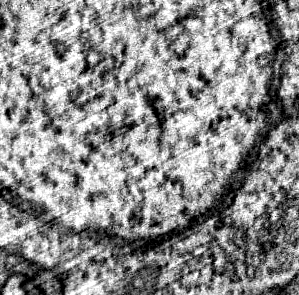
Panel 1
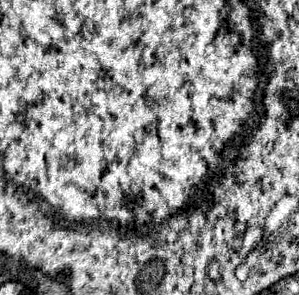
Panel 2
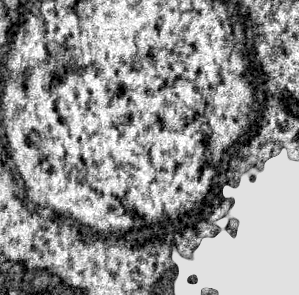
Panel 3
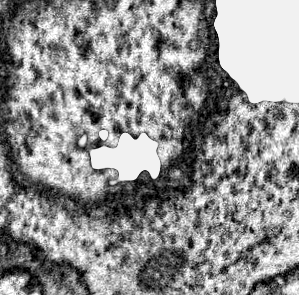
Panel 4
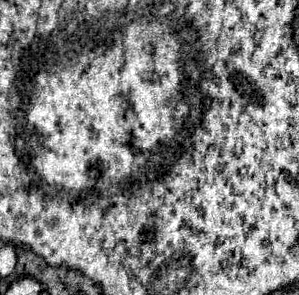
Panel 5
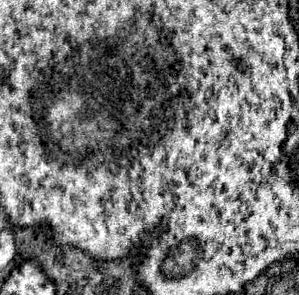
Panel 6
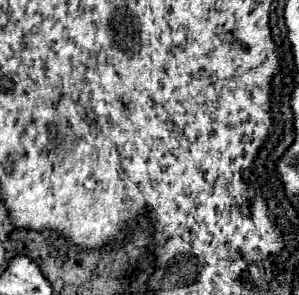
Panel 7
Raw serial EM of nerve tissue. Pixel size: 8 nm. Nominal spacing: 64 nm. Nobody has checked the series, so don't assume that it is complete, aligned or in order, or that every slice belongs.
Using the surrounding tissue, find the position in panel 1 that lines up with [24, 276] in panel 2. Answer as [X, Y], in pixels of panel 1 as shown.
[29, 269]

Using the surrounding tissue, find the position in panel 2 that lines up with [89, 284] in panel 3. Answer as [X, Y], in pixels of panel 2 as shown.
[76, 267]

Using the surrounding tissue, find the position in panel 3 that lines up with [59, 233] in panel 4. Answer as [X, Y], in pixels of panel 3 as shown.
[76, 249]

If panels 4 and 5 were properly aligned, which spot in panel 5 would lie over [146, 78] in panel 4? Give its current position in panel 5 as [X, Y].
[148, 89]

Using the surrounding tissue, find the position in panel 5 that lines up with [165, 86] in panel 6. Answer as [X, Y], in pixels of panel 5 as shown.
[161, 104]

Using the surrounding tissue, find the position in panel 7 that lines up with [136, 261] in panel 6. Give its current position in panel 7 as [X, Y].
[129, 274]

